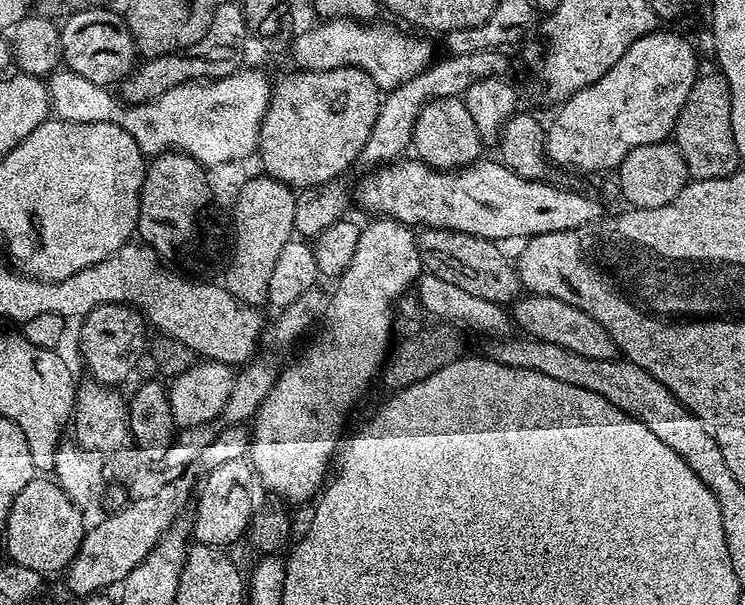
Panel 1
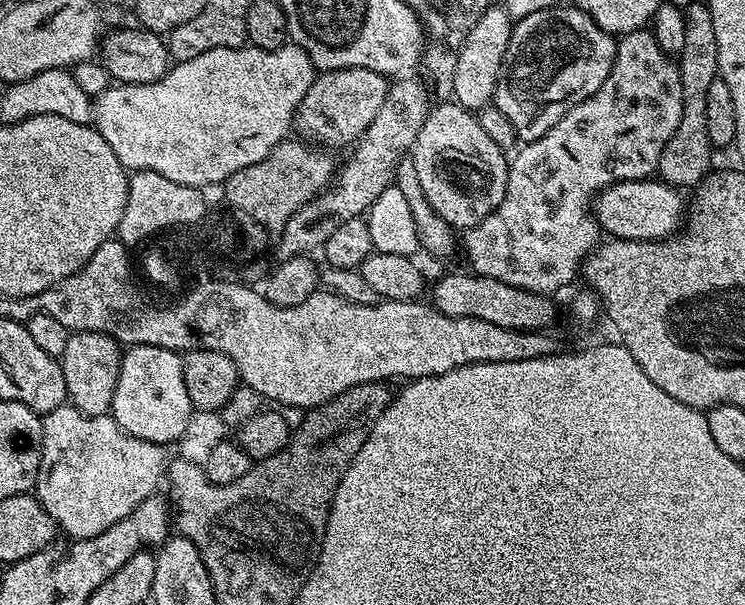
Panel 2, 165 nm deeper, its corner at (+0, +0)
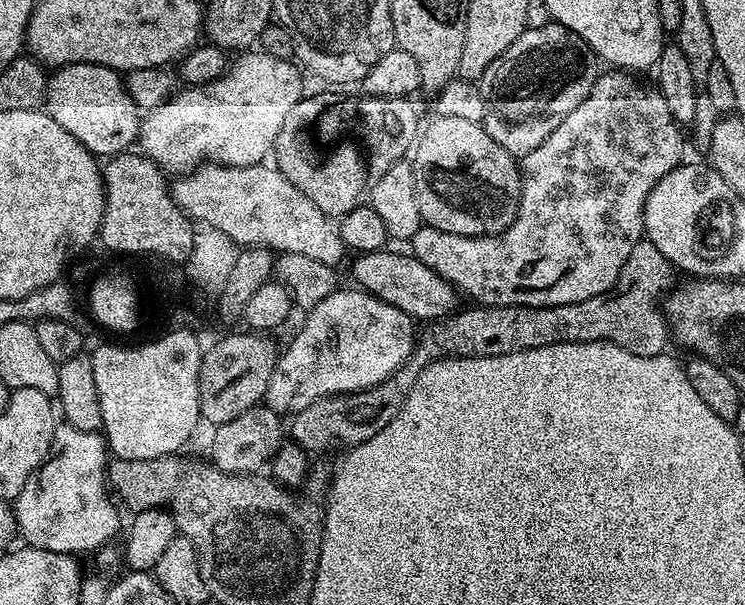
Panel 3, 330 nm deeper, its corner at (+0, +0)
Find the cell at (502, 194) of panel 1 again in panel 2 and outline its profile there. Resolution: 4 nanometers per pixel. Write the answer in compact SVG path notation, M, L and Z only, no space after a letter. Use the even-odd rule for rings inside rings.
M659 178L620 180L600 189L595 197L594 219L609 237L617 240L662 240L677 231L686 220L685 193Z

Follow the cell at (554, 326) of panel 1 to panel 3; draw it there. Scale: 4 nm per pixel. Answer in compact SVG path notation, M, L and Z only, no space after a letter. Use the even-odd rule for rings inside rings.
M366 252L355 257L352 264L352 276L357 285L371 296L377 296L382 302L390 302L390 306L398 306L413 321L427 322L438 320L441 316L450 316L457 311L458 293L452 284L443 280L426 262L416 256L404 252Z

